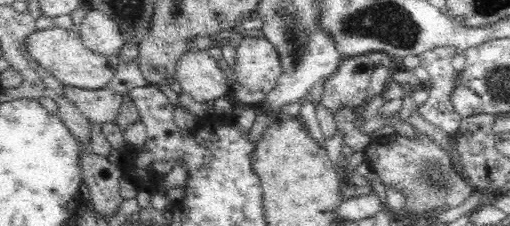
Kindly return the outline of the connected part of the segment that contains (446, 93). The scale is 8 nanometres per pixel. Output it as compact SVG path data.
M453 46L433 48L419 56L420 66L430 76L425 84L428 98L418 107L419 114L447 133L457 132L462 119L451 102L454 88L458 85L458 73L451 65L456 50Z

